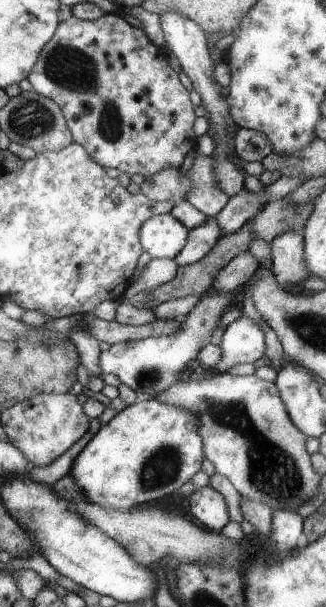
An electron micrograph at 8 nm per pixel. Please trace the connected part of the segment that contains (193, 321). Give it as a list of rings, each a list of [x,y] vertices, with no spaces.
[[[205,293],[182,317],[180,329],[176,333],[110,345],[98,356],[101,374],[111,372],[113,376],[117,376],[121,384],[135,392],[138,400],[149,400],[155,393],[174,383],[177,374],[185,369],[187,362],[195,359],[196,352],[204,344],[209,343],[211,332],[224,314],[223,308],[227,306],[230,298],[229,293]]]

